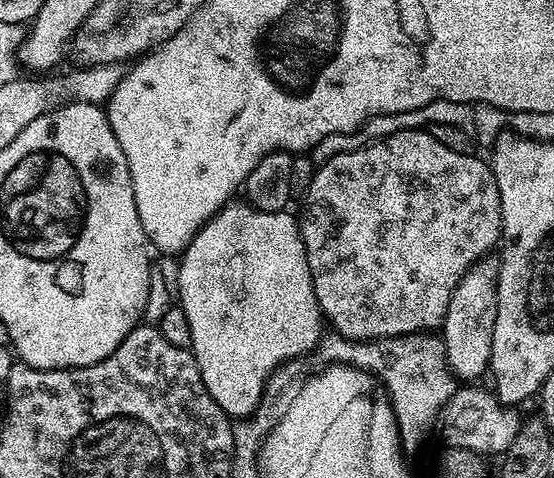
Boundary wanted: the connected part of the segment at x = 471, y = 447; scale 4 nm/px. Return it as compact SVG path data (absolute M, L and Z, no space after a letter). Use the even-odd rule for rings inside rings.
M480 386L457 387L443 411L439 415L438 432L444 435L448 448L461 448L464 451L476 452L479 456L491 458L492 455L503 454L514 442L522 420L516 417L509 407L501 404L491 391Z

